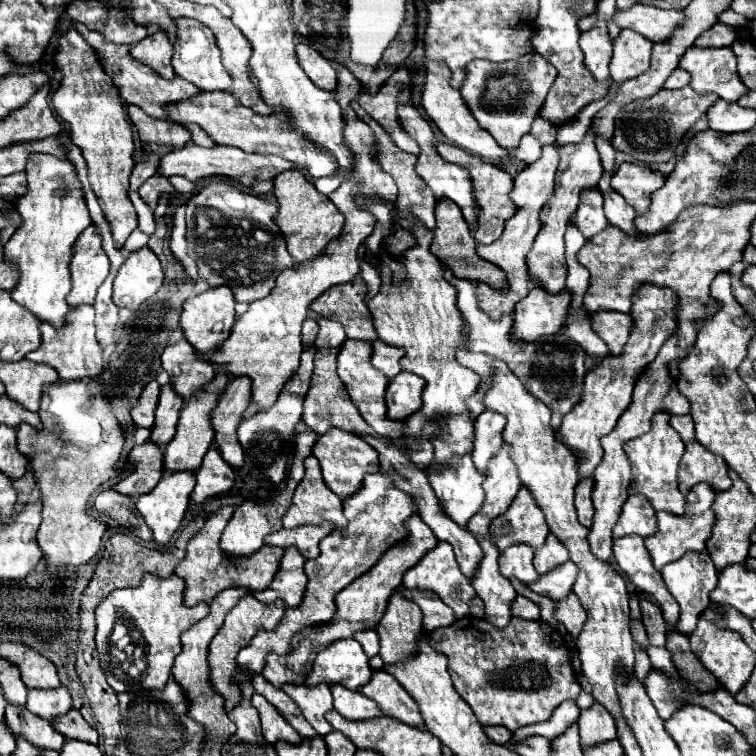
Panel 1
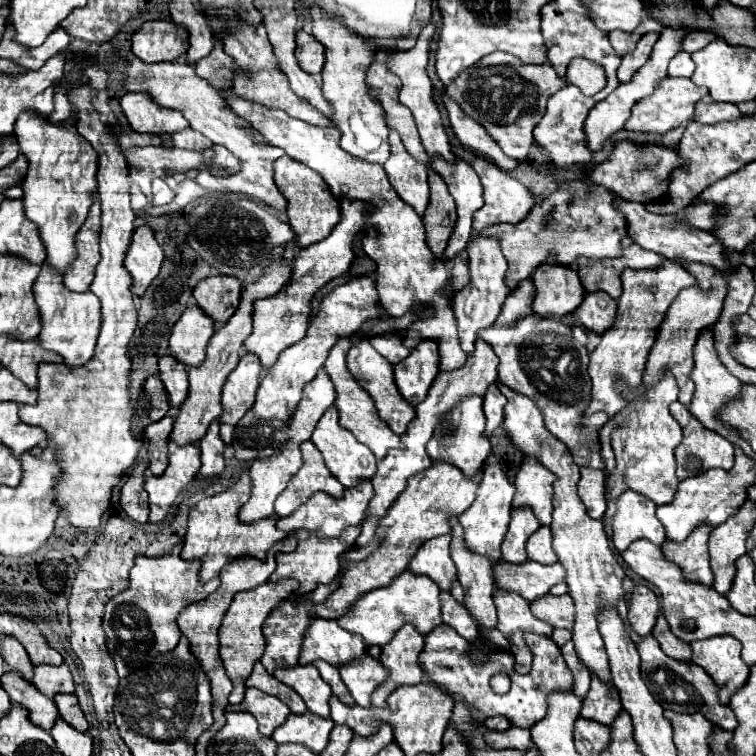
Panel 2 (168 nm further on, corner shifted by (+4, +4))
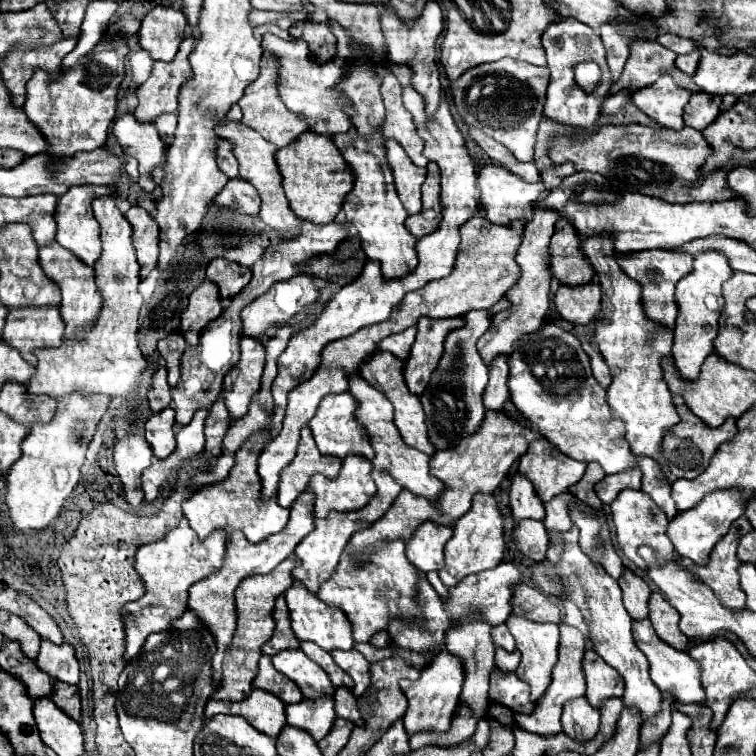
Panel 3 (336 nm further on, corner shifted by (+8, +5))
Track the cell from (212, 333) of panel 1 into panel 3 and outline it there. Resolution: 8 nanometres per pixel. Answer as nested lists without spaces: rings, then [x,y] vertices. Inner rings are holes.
[[[219,258],[207,266],[207,280],[217,284],[221,298],[227,300],[229,296],[235,296],[245,284],[249,284],[251,270],[235,262],[225,262]]]

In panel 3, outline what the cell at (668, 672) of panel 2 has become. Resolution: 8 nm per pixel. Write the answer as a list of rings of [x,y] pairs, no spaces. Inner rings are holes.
[[[647,618],[641,622],[633,622],[633,638],[635,638],[639,650],[649,660],[649,674],[651,674],[653,684],[663,694],[671,694],[677,704],[705,704],[705,690],[701,686],[701,668],[687,652],[679,652],[679,650],[673,650],[671,646],[665,646],[665,642],[661,642],[661,638],[657,638],[657,634]]]

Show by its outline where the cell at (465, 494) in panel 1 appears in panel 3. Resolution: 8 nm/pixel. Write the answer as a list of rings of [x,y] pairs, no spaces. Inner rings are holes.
[[[469,310],[461,316],[463,326],[455,328],[445,338],[445,352],[439,360],[437,370],[431,376],[429,386],[421,394],[421,406],[429,430],[429,442],[435,450],[449,450],[459,440],[475,434],[485,420],[485,408],[481,402],[483,390],[489,380],[489,368],[481,362],[475,342],[491,326],[491,314],[487,310]]]

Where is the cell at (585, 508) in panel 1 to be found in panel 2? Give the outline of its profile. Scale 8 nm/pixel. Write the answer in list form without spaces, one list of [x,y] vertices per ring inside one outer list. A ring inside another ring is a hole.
[[[581,467],[581,481],[579,481],[579,497],[587,507],[587,513],[593,519],[601,519],[607,503],[605,503],[605,471]]]

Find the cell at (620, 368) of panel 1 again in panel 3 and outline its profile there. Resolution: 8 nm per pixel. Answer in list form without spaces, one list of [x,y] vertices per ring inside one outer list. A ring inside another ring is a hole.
[[[643,250],[617,260],[621,270],[633,280],[637,280],[643,288],[643,310],[645,316],[667,330],[673,330],[677,304],[675,304],[675,284],[693,270],[693,258],[689,254],[673,254],[673,250]]]

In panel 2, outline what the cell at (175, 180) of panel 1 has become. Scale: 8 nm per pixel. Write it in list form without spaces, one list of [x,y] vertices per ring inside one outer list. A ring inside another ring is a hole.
[[[119,45],[117,49],[119,49],[119,55],[125,57],[129,63],[129,75],[125,77],[125,85],[129,91],[147,91],[155,99],[155,103],[159,103],[161,107],[179,109],[195,131],[209,137],[215,145],[227,147],[239,159],[241,169],[237,175],[227,177],[227,179],[216,179],[210,172],[210,162],[214,153],[211,149],[205,150],[203,163],[198,168],[195,179],[197,184],[217,194],[231,191],[231,193],[249,195],[253,199],[261,199],[277,211],[287,209],[287,201],[279,193],[279,189],[273,181],[273,163],[275,163],[275,159],[279,159],[283,155],[283,151],[279,147],[269,147],[267,143],[253,143],[253,135],[249,135],[249,131],[245,131],[245,127],[241,127],[241,119],[237,119],[237,115],[233,115],[229,111],[229,107],[225,107],[225,103],[221,103],[221,95],[217,95],[217,91],[205,79],[199,79],[195,75],[193,65],[185,65],[185,63],[147,65],[141,59],[131,57],[123,45]]]

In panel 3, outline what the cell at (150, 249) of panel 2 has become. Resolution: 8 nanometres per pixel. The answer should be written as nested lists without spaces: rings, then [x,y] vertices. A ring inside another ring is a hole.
[[[133,206],[127,210],[125,218],[129,220],[129,224],[133,226],[133,246],[137,250],[137,262],[141,266],[141,280],[145,280],[149,276],[149,272],[157,266],[157,258],[159,258],[159,226],[153,220],[153,216],[149,216],[143,208]]]

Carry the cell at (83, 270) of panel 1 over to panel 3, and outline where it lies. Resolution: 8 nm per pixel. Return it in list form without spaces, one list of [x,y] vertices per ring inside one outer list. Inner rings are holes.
[[[91,184],[73,186],[57,202],[57,218],[55,218],[55,222],[57,222],[57,236],[55,236],[55,240],[63,248],[73,252],[87,266],[93,266],[97,262],[97,258],[101,256],[99,226],[97,226],[97,220],[93,216],[93,210],[91,210],[91,200],[101,196],[101,194],[111,194],[111,190],[113,188],[109,188],[109,186],[91,186]]]

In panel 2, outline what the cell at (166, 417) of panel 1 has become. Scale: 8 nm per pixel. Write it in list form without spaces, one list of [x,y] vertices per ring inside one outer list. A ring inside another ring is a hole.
[[[165,353],[163,357],[159,357],[159,371],[165,383],[171,407],[179,407],[187,395],[187,367],[183,363],[177,363],[173,355]]]

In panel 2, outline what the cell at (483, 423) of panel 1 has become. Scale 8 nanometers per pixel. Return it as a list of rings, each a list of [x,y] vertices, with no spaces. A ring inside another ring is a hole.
[[[497,383],[489,385],[489,391],[485,393],[483,397],[483,411],[485,411],[485,417],[487,417],[487,429],[485,433],[491,435],[495,427],[499,427],[503,423],[503,407],[507,403],[507,397],[499,391]]]

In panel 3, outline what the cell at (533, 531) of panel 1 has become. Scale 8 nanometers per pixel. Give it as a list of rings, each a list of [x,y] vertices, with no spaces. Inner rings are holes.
[[[539,438],[533,440],[529,450],[521,456],[517,474],[533,484],[535,494],[545,504],[553,496],[563,494],[569,486],[577,484],[585,472],[585,466],[585,462],[569,460],[569,456],[561,454],[545,438]]]

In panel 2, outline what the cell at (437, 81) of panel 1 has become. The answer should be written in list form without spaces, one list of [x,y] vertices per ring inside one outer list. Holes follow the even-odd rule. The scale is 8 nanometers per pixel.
[[[443,95],[443,101],[445,101],[445,107],[449,111],[451,129],[457,135],[457,139],[461,141],[463,147],[475,149],[477,153],[491,159],[495,165],[499,165],[505,171],[513,171],[519,165],[519,161],[507,157],[501,151],[501,147],[491,139],[491,135],[485,131],[485,127],[481,123],[477,123],[475,119],[469,119],[453,99]]]

